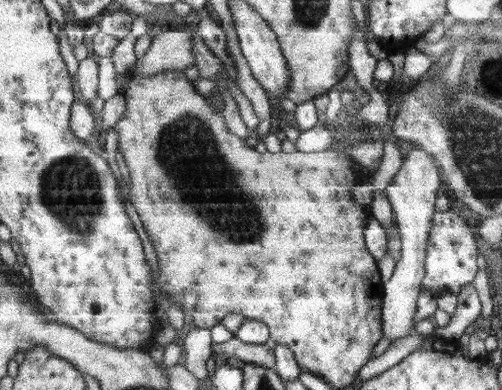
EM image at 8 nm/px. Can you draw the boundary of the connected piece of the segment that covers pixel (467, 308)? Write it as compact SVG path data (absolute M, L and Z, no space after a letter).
M471 283L464 284L456 294L455 313L445 327L436 327L433 333L440 338L456 341L471 324L480 320L480 302Z

